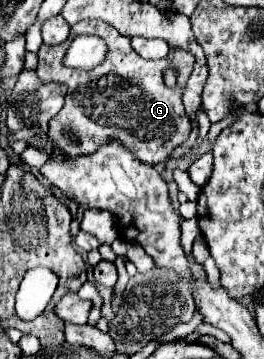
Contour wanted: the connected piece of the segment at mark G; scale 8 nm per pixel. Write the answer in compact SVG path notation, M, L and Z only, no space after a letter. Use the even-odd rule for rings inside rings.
M82 20L72 30L66 42L58 46L42 44L38 50L36 74L42 82L62 82L68 86L64 108L50 120L50 142L66 152L68 156L94 154L102 144L120 142L128 152L132 152L144 164L156 166L166 160L170 152L180 146L192 132L192 124L186 116L182 104L182 88L194 68L194 54L186 48L170 48L166 58L144 60L126 36L116 32L110 24L102 20ZM80 34L92 34L106 42L108 54L102 64L92 70L70 68L64 64L70 42ZM174 70L178 74L178 86L168 88L164 84L164 72ZM64 128L72 128L80 136L80 144L70 144L62 136Z

